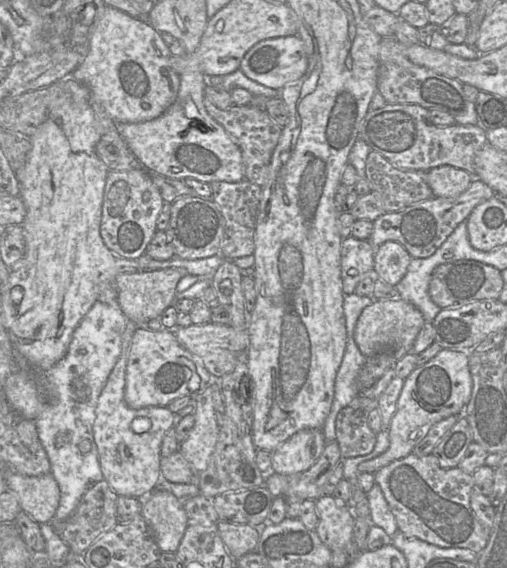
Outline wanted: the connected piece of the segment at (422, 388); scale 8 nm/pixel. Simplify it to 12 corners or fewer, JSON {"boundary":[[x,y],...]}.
{"boundary":[[443,348],[404,379],[375,474],[471,398],[466,351]]}

